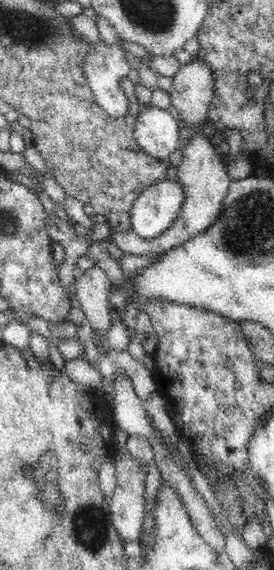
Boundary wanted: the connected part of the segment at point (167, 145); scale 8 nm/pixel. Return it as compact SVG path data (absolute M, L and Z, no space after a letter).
M143 108L134 124L136 144L155 160L169 161L179 146L179 122L171 109Z

